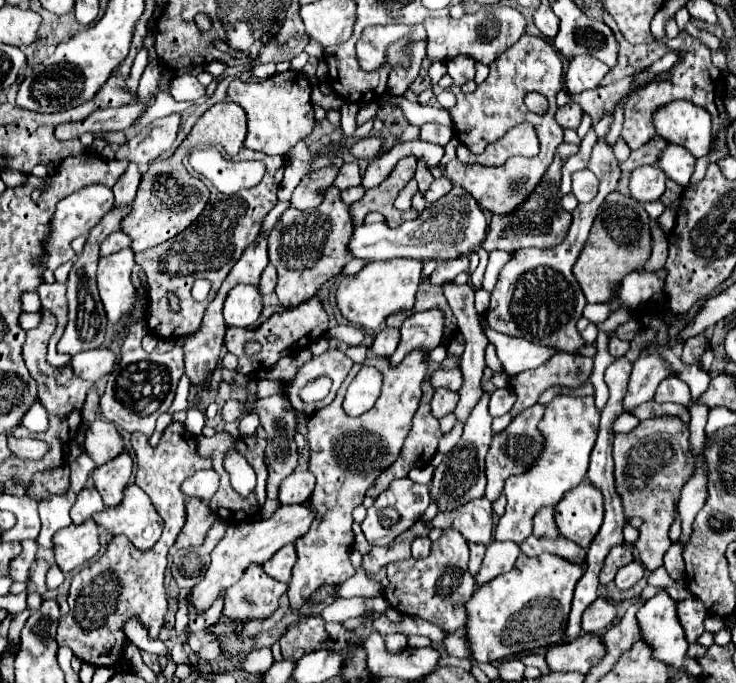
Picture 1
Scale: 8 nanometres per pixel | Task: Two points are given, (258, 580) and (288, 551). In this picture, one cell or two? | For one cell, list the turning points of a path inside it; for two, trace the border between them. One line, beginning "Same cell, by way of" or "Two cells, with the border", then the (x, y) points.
Two cells, with the border (263, 565), (263, 570), (269, 576), (271, 576), (271, 578), (274, 578), (279, 582), (288, 583)

